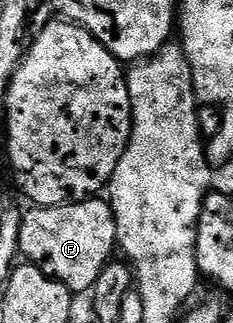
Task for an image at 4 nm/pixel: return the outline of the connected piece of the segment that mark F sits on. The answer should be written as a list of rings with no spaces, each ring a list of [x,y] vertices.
[[[103,199],[73,201],[70,205],[40,205],[22,214],[20,254],[75,295],[94,290],[97,275],[101,275],[107,262],[112,260],[114,253],[111,252],[117,249],[115,216],[110,204],[99,200]]]

